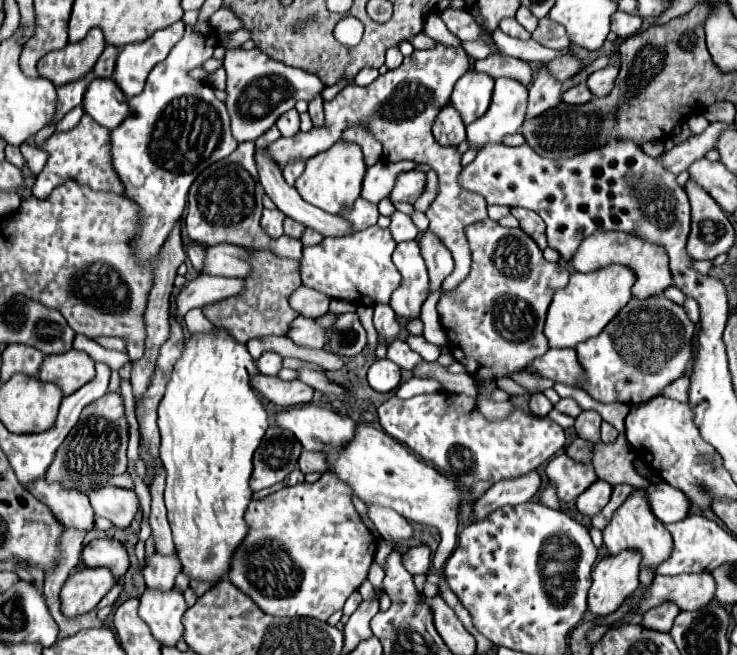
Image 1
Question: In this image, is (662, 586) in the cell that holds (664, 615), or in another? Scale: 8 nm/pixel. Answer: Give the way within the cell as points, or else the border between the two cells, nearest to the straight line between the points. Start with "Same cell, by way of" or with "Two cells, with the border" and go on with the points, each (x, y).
Two cells, with the border (643, 615), (650, 608), (663, 604), (665, 601), (675, 602), (677, 604), (677, 607), (680, 607), (681, 609)

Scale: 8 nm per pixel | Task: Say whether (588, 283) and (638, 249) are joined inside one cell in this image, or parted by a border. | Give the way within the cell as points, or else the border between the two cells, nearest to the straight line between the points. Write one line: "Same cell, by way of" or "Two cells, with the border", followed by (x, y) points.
Two cells, with the border (576, 271), (581, 273), (597, 272), (611, 265), (622, 265), (630, 268), (633, 275), (636, 275), (635, 284), (632, 286), (632, 298)

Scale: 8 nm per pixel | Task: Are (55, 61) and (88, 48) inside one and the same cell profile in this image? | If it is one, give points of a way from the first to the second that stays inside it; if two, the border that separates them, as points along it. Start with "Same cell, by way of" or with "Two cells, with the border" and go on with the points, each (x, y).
Same cell, by way of (66, 74)

